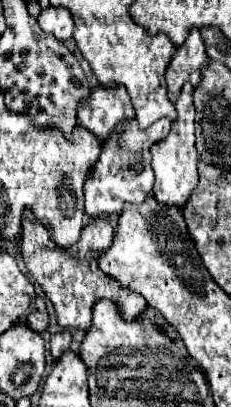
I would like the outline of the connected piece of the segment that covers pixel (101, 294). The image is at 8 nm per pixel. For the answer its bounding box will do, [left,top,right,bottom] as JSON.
[21,212,147,332]

